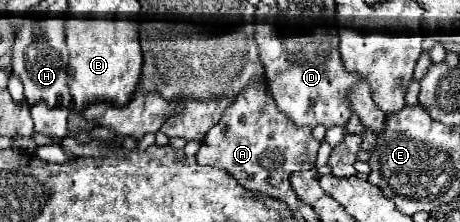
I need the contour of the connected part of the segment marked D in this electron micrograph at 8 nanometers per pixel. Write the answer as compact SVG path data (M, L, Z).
M255 24L255 42L259 46L259 56L261 56L261 62L265 66L265 80L267 80L267 86L269 86L269 92L273 94L277 106L281 108L281 112L285 112L295 126L317 126L317 124L323 124L325 128L333 128L333 126L345 126L349 122L349 118L353 116L353 108L349 104L349 90L361 80L361 76L357 72L347 72L347 68L343 66L343 60L341 60L341 54L339 54L339 34L335 28L325 28L325 32L313 32L313 34L295 34L295 36L279 36L275 26L273 24Z

